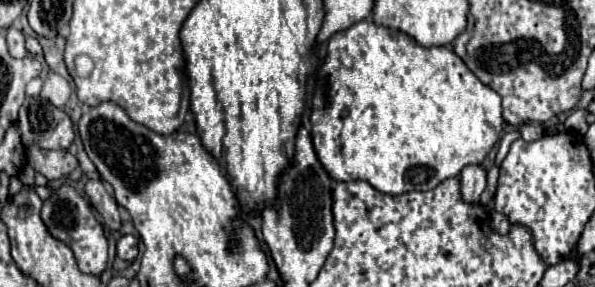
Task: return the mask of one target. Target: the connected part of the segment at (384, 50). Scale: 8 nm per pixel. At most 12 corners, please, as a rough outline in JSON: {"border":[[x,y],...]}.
{"border":[[328,40],[328,174],[398,196],[480,164],[501,97],[448,46]]}

